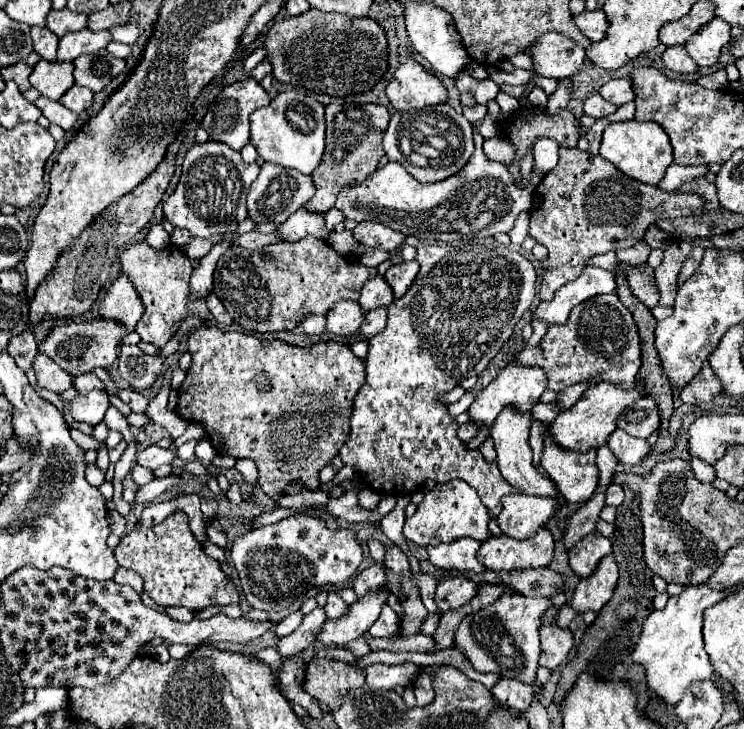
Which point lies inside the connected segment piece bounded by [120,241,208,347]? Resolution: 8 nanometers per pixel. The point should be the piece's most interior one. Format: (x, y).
(160, 276)

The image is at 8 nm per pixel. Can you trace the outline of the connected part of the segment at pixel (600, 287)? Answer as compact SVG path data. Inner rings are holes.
M584 269L576 281L562 285L554 293L552 301L540 303L534 311L534 319L544 321L548 327L560 325L568 319L572 307L580 305L590 297L596 297L600 293L612 293L612 291L616 291L616 281L612 273L604 269Z

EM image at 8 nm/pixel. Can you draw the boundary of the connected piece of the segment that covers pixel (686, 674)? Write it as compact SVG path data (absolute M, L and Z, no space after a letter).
M684 585L684 593L680 597L670 597L664 609L652 611L644 619L640 639L630 659L644 667L648 691L666 705L676 705L690 683L712 677L714 669L702 641L702 613L706 607L722 599L724 591L720 589L708 589L708 585Z

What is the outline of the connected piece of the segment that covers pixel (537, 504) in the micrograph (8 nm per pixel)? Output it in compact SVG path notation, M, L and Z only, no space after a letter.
M506 495L500 499L502 511L496 517L502 533L514 539L528 539L536 529L544 527L548 519L556 513L550 497L526 497L526 495Z

